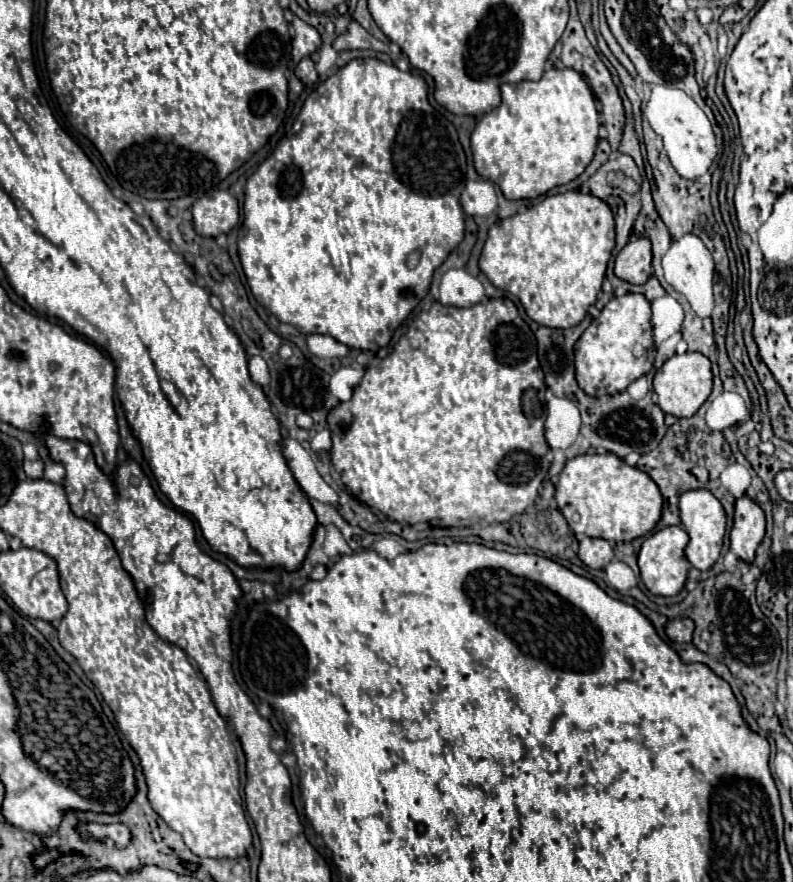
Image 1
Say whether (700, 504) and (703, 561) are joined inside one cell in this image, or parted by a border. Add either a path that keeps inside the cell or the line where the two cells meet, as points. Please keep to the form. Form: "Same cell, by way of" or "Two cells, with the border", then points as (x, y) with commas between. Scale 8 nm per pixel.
Same cell, by way of (704, 525)

